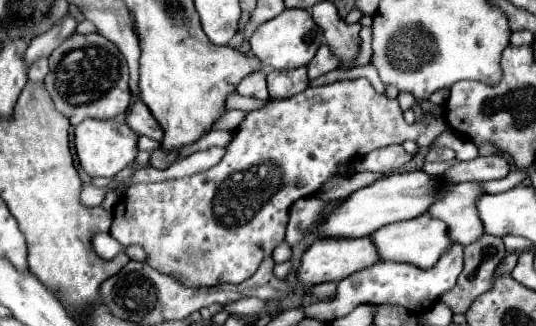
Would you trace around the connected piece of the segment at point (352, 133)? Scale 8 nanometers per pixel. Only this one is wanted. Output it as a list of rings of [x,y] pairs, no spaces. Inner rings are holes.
[[[367,79],[309,87],[291,99],[273,100],[263,109],[249,111],[233,133],[233,141],[227,145],[227,153],[219,165],[185,179],[131,185],[115,205],[109,233],[125,247],[141,245],[149,257],[147,265],[175,277],[185,287],[243,283],[257,271],[261,261],[271,257],[273,249],[285,241],[291,205],[297,199],[319,193],[341,165],[365,157],[373,149],[407,139],[413,139],[419,147],[429,147],[445,129],[445,121],[431,115],[427,115],[425,123],[407,125],[397,99],[377,93]],[[235,173],[239,173],[239,181],[227,181]]]

